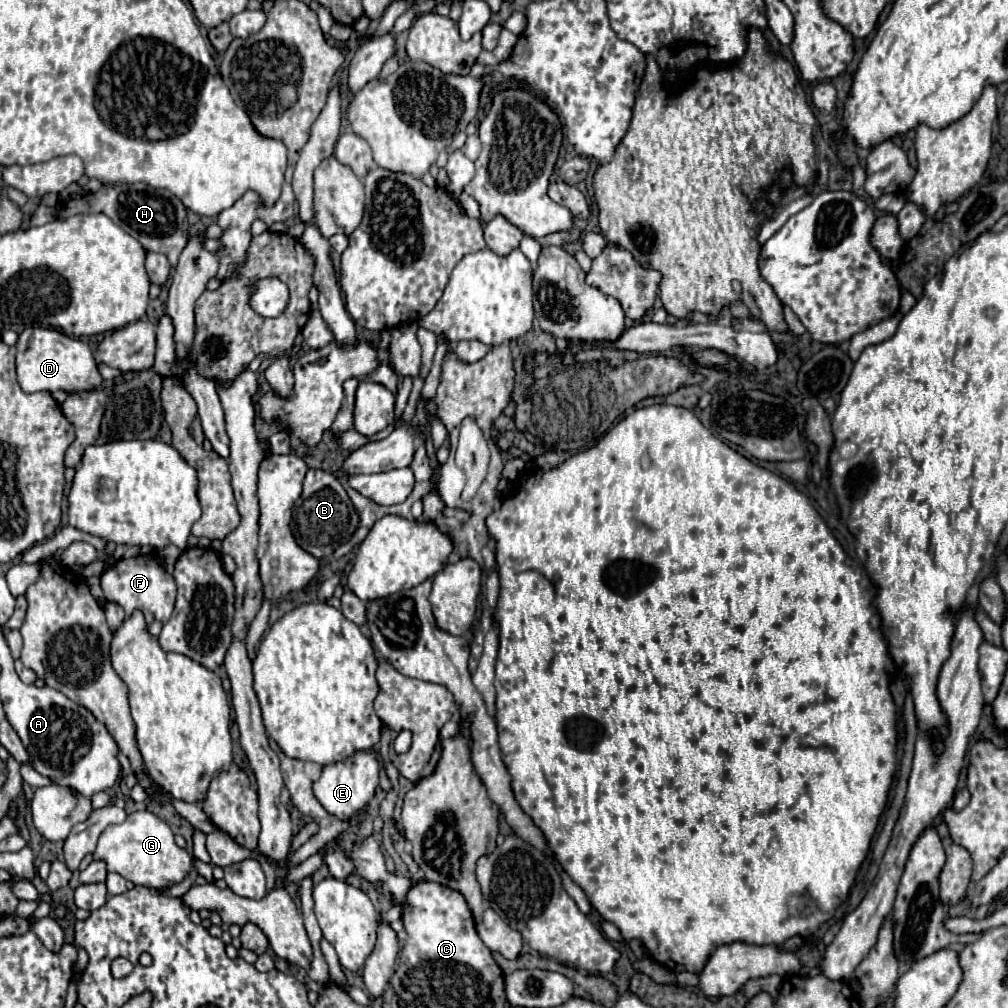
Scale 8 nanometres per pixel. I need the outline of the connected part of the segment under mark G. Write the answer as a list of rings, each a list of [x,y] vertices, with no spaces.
[[[148,810],[134,812],[122,824],[108,826],[98,838],[94,858],[104,860],[108,864],[108,872],[116,872],[132,884],[144,888],[166,888],[178,884],[192,870],[190,854],[176,846],[168,824]]]

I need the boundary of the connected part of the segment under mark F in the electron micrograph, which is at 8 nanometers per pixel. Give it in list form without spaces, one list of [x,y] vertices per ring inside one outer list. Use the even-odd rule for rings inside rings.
[[[140,554],[136,558],[116,560],[102,574],[100,580],[102,580],[104,598],[118,602],[126,610],[126,616],[130,616],[136,608],[140,608],[144,612],[148,624],[156,618],[162,622],[168,622],[168,618],[174,610],[174,602],[176,602],[176,584],[174,584],[174,578],[160,566],[160,562],[154,554]]]

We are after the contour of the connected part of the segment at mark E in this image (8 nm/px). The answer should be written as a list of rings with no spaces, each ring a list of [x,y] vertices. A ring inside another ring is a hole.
[[[356,752],[348,760],[324,766],[320,780],[314,782],[316,798],[336,818],[350,820],[358,812],[370,806],[370,800],[374,798],[374,790],[378,786],[378,772],[380,772],[380,764],[372,752]]]

